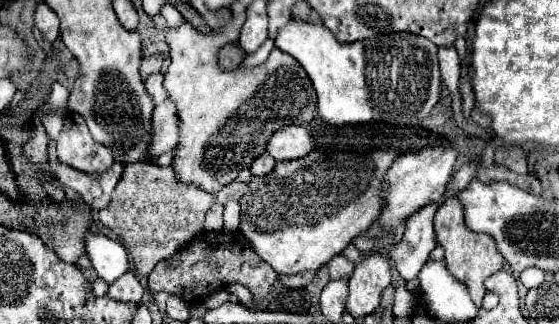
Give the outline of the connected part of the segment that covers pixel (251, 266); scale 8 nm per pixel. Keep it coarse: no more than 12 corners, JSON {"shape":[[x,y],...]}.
{"shape":[[201,231],[147,277],[191,307],[229,283],[255,301],[277,273],[245,237]]}

